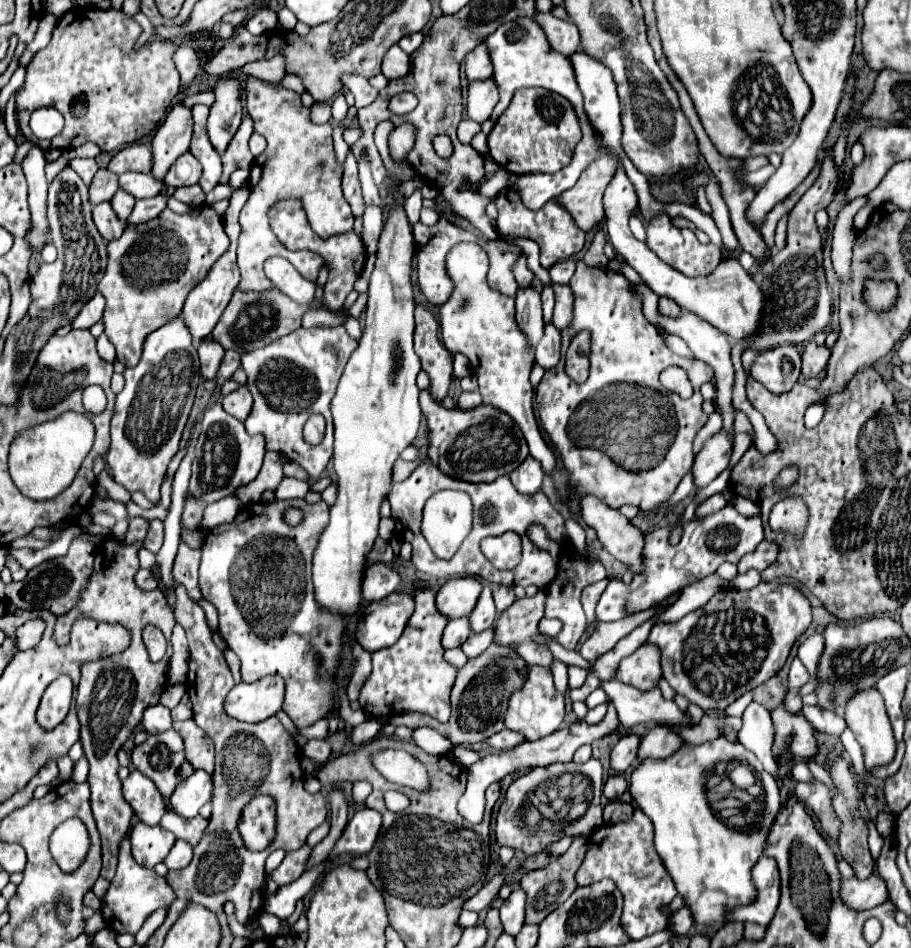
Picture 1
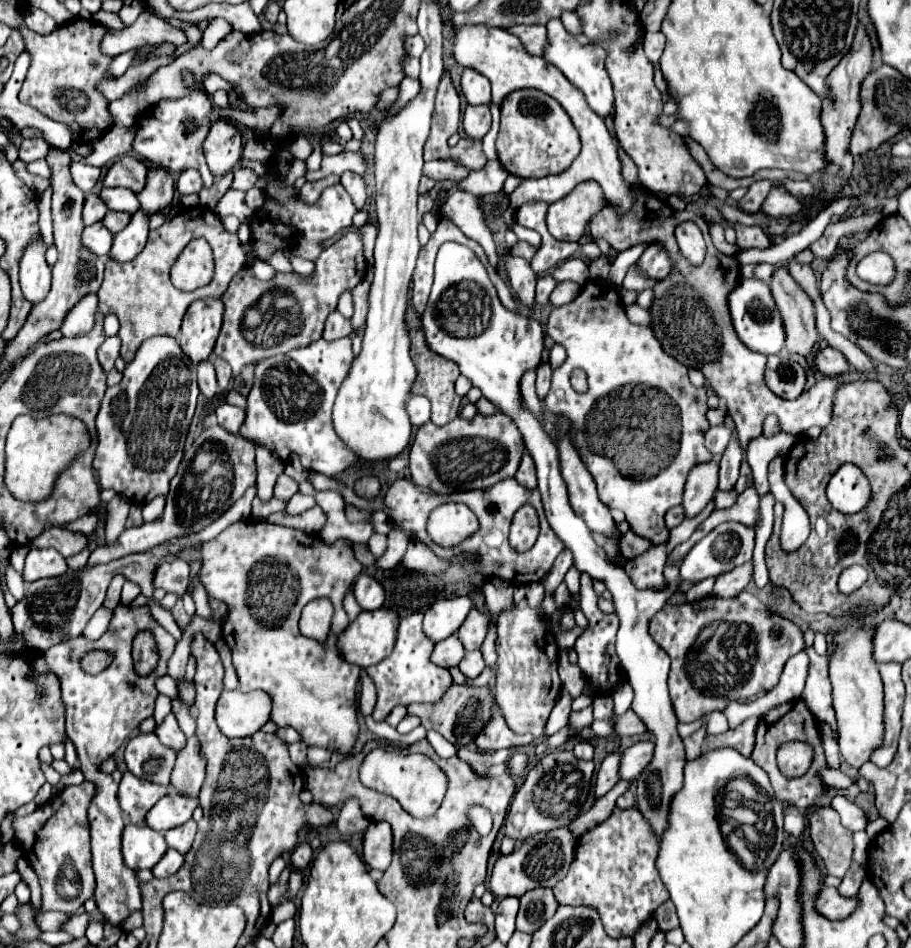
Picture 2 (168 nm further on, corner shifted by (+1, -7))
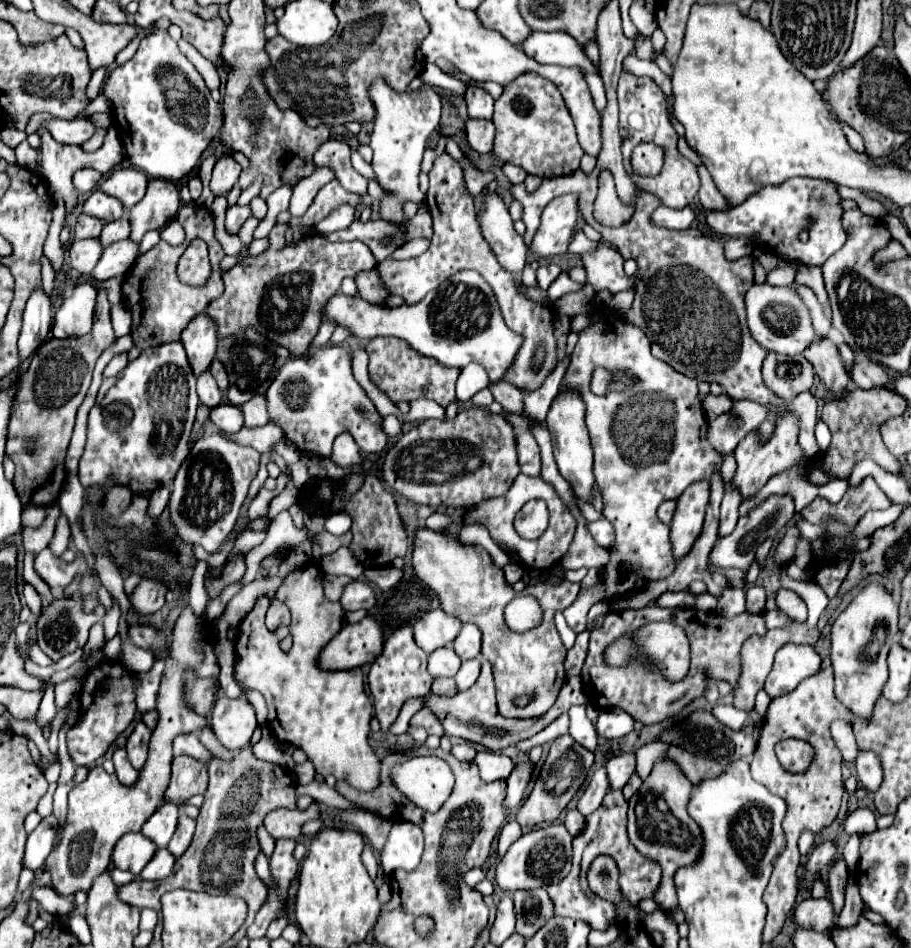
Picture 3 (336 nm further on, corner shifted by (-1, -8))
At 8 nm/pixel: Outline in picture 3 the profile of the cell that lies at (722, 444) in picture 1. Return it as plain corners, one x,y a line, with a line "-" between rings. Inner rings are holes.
700,480
690,484
684,494
678,498
678,506
674,512
674,520
670,524
670,538
672,538
672,552
674,558
680,560
692,548
696,536
702,530
704,510
710,498
710,484
708,480

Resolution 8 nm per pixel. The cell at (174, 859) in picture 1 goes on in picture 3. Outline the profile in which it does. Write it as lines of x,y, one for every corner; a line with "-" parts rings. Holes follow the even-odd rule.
160,848
154,854
154,858
148,862
148,866
140,872
140,878
144,878
144,880
164,880
172,874
174,862
176,862
176,858
166,848

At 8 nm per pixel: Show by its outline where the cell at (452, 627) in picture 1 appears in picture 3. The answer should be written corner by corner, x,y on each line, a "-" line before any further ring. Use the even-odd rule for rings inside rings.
444,646
436,652
430,654
428,658
428,672
432,676
456,676
456,672
460,670
460,656
456,656
452,646

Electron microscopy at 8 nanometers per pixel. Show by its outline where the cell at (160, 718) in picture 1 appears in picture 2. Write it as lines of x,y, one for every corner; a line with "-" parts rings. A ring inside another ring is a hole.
170,713
170,715
164,719
164,723
158,725
154,731
158,731
158,739
160,739
166,747
170,747
170,749
174,749
174,751
184,749
184,745
186,745
186,735
184,735
182,729
178,727
178,721
176,721
174,713

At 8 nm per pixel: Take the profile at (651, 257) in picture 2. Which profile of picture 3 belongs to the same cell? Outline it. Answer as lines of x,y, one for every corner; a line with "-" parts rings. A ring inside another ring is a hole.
601,243
598,250
582,254
582,262
588,274
586,282
590,282
594,292
608,290
616,294
630,290
636,284
636,274
626,276
622,270
622,258
618,256
616,249
606,244

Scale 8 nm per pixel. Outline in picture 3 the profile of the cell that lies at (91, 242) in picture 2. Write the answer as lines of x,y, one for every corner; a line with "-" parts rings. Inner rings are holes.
84,238
84,240
74,240
70,248
70,266
78,274
90,274
92,268
96,266
96,260
100,260
102,244
98,238

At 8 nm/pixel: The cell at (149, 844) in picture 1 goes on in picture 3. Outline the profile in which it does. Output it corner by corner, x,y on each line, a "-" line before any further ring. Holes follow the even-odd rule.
142,832
124,834
112,852
112,862
118,870
128,870
132,874
140,874
142,868
152,860
156,854
156,844
148,840

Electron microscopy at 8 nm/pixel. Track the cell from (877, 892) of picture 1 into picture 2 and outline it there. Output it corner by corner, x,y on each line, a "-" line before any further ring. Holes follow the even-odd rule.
824,887
818,897
816,897
816,911
826,917
826,919
832,919
832,921
838,921
838,919
846,919
854,907
856,907
856,897
852,899
846,899
838,893
838,889
834,887

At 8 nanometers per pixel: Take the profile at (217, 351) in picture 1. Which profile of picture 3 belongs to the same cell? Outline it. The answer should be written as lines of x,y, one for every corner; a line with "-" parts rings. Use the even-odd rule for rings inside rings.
206,370
198,376
198,396
200,396
200,402
214,408
222,402
222,392
214,380
214,376

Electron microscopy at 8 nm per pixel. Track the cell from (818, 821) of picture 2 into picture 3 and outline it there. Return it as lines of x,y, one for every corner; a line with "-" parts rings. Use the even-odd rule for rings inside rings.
840,856
828,870
828,888
830,888
830,900
834,902
836,912
842,910
844,904
844,886
848,882
848,866
846,860

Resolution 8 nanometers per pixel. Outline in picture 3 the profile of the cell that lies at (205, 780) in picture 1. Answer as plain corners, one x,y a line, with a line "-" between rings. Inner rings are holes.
164,802
142,826
142,834
146,838
150,838
158,848
164,848
178,824
178,816
180,816
180,808
172,802

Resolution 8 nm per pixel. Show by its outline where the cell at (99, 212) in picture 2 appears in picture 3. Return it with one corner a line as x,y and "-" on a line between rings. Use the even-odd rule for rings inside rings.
84,212
78,216
78,224
74,228
76,238
96,238
100,236
100,232
102,232
102,220
96,220
94,216
88,216

